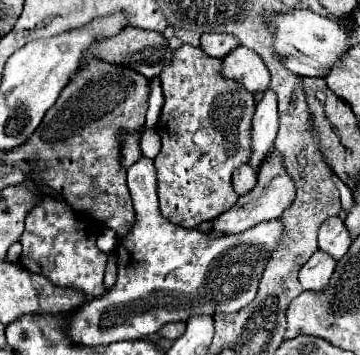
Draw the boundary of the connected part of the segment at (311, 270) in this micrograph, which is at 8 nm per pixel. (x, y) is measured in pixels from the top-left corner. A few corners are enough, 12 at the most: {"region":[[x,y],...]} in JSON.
{"region":[[318,249],[300,269],[302,287],[322,291],[336,261]]}

